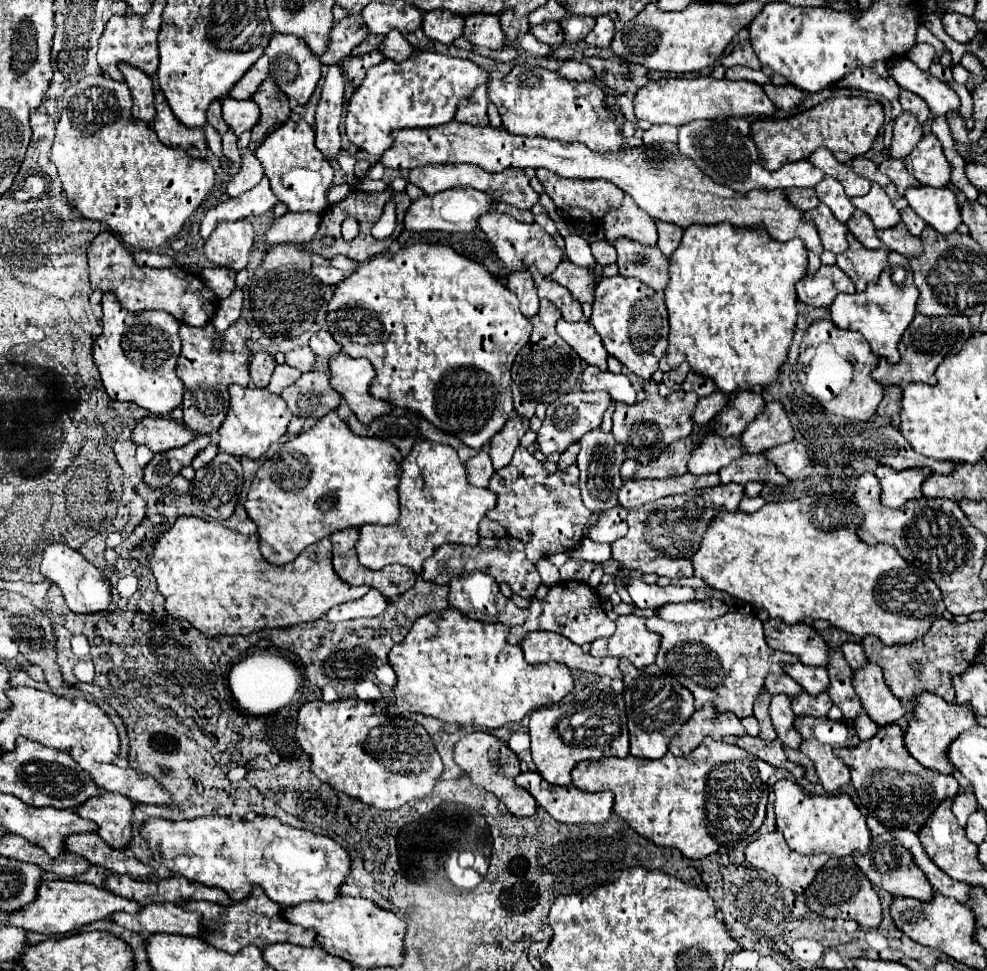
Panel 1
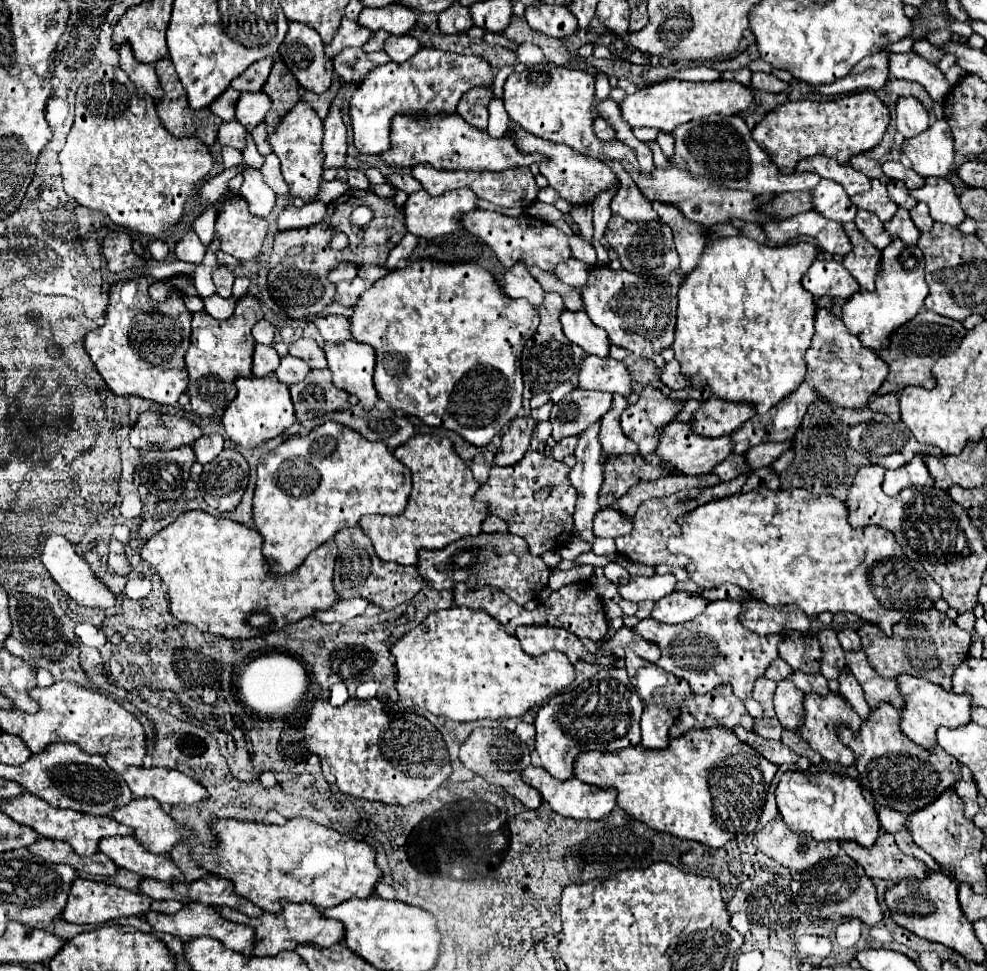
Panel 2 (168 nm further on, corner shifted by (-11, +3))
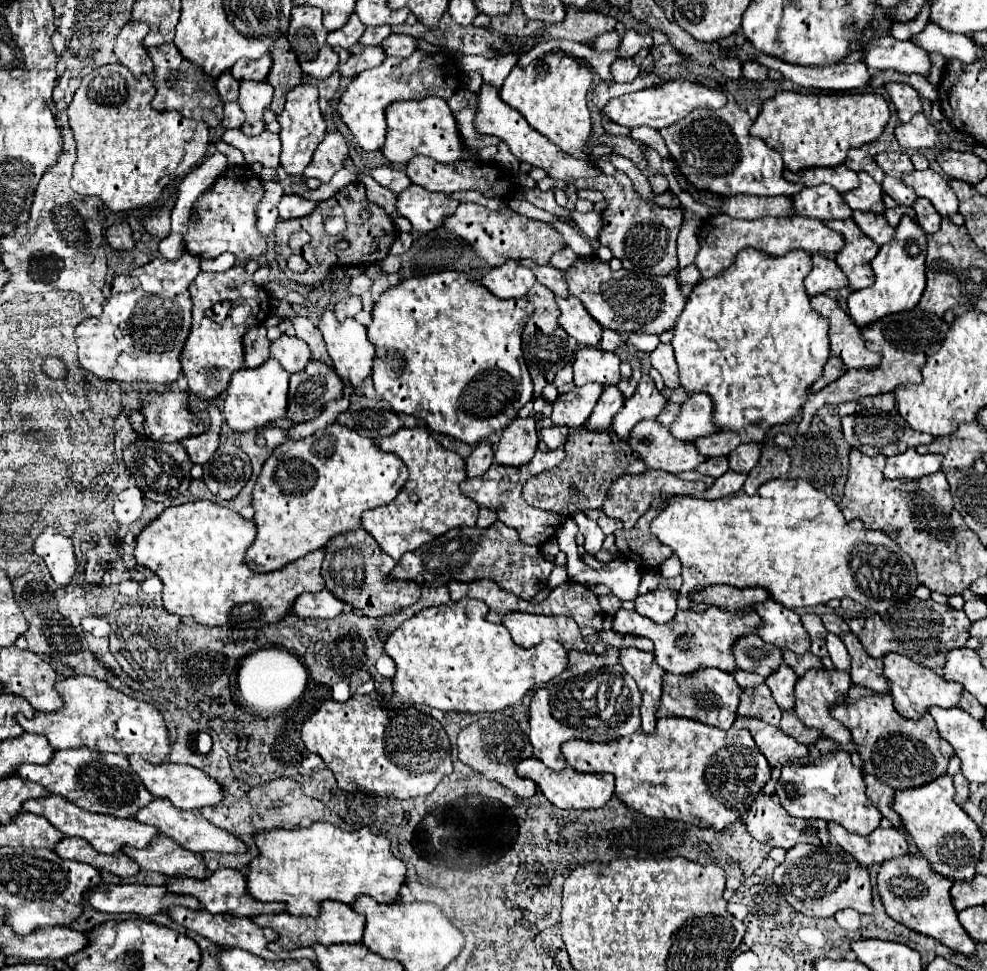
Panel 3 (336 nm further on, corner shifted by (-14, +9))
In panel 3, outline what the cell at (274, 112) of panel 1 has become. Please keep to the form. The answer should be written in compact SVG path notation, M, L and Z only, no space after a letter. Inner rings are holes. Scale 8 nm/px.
M286 37L278 39L274 47L270 47L270 57L272 57L272 69L266 77L266 81L274 87L274 101L272 109L282 111L284 107L284 97L286 93L302 83L302 71L298 65L298 59L288 43Z

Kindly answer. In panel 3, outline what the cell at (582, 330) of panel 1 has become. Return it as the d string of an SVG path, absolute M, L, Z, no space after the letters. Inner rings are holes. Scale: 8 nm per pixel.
M572 295L566 299L556 297L556 303L562 311L558 317L558 325L582 345L598 345L598 341L602 339L602 327L582 307L580 299L574 299Z

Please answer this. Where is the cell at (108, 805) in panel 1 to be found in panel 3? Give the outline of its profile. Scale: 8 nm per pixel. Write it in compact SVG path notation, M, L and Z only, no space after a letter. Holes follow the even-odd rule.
M154 799L150 805L146 805L138 811L136 819L140 823L154 825L162 835L174 839L178 845L182 845L182 847L190 849L192 853L198 853L198 855L206 853L206 851L214 851L214 853L246 853L248 851L248 847L242 841L238 841L238 837L232 835L230 831L208 823L200 813L176 809L168 799Z

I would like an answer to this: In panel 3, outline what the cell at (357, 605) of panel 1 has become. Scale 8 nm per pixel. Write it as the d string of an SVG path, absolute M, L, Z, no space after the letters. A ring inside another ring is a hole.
M328 589L322 593L302 593L298 595L298 601L294 601L292 613L300 619L316 617L316 619L330 619L342 613L346 603L336 599Z

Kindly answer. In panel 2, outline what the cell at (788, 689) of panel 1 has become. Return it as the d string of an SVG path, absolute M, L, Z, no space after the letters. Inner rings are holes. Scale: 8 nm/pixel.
M777 659L777 661L773 661L773 663L769 665L765 677L779 683L779 681L783 681L783 679L789 679L791 673L793 673L793 669L791 669L783 659Z

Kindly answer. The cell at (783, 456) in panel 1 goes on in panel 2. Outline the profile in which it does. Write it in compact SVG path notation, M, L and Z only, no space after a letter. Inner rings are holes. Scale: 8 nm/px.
M783 441L783 443L763 443L763 445L755 445L745 453L745 459L749 463L751 469L759 469L759 467L769 467L775 459L779 459L785 451L795 449L793 441Z

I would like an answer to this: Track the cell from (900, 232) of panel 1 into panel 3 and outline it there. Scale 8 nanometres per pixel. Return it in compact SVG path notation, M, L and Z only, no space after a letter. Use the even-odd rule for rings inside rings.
M886 193L882 195L882 199L884 199L884 215L886 215L886 219L888 219L888 223L892 225L892 227L896 227L898 223L900 223L900 219L902 219L902 215L910 215L912 219L916 219L914 217L914 209L912 207L906 207L906 205L898 205L892 197L888 197Z

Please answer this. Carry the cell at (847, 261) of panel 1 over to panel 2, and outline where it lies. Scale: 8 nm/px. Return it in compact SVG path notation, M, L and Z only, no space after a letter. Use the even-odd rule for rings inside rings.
M845 223L845 233L853 243L853 251L843 257L845 269L857 279L861 291L875 291L875 279L879 275L881 251L875 249L857 229L855 223Z

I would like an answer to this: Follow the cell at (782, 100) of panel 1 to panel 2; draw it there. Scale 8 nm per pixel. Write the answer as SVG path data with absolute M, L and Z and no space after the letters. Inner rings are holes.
M753 73L751 85L755 89L763 89L763 91L769 91L769 93L781 93L789 87L789 83L777 79L773 73Z

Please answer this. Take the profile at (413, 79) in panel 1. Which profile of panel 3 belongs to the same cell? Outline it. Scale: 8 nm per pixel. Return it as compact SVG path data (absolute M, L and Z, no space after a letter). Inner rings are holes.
M414 51L414 55L406 59L386 57L382 65L362 71L362 75L350 81L350 85L340 95L338 115L342 123L352 131L356 143L364 151L378 151L384 145L384 133L386 133L384 109L390 103L398 99L424 99L428 95L448 99L456 91L458 83L460 83L460 69L456 61L442 51L440 53Z

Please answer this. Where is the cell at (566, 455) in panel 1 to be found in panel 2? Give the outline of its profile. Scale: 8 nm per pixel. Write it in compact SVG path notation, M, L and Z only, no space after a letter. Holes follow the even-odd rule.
M567 437L563 441L559 441L553 449L551 449L551 457L553 459L563 459L567 455L575 453L575 445L577 445L577 437Z

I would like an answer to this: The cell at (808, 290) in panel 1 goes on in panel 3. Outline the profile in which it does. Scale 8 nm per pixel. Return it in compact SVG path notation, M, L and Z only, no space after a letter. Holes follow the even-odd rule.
M814 253L812 255L812 271L806 277L806 291L808 295L818 295L826 293L830 289L840 289L846 287L846 275L842 275L842 269L832 259L826 259L824 255Z

